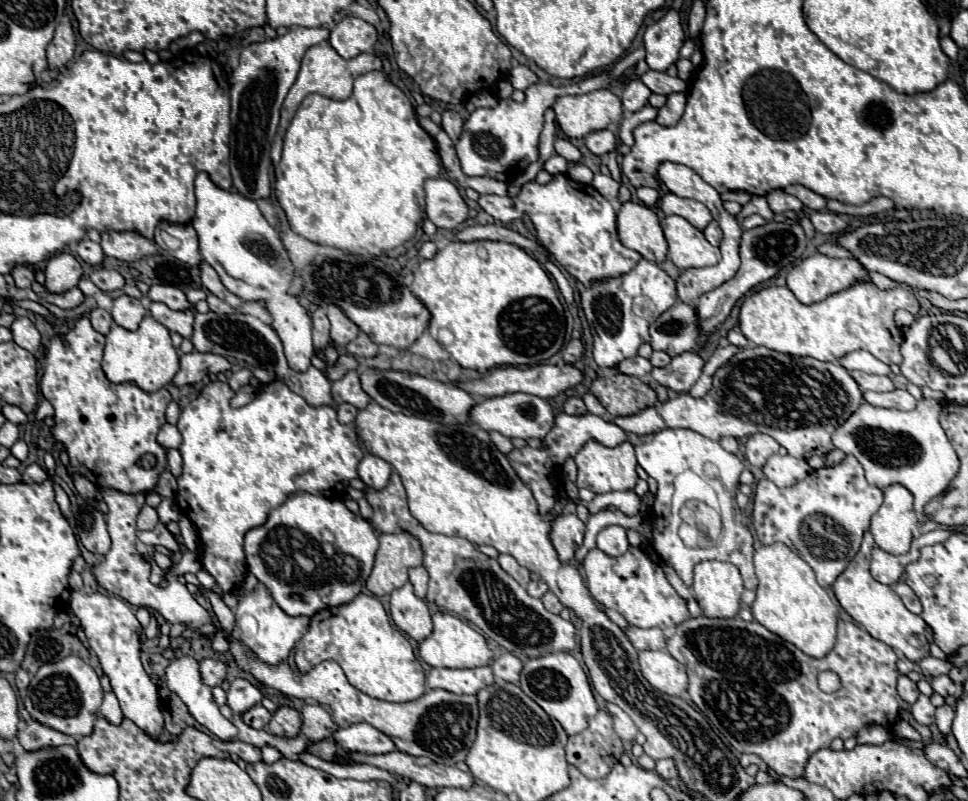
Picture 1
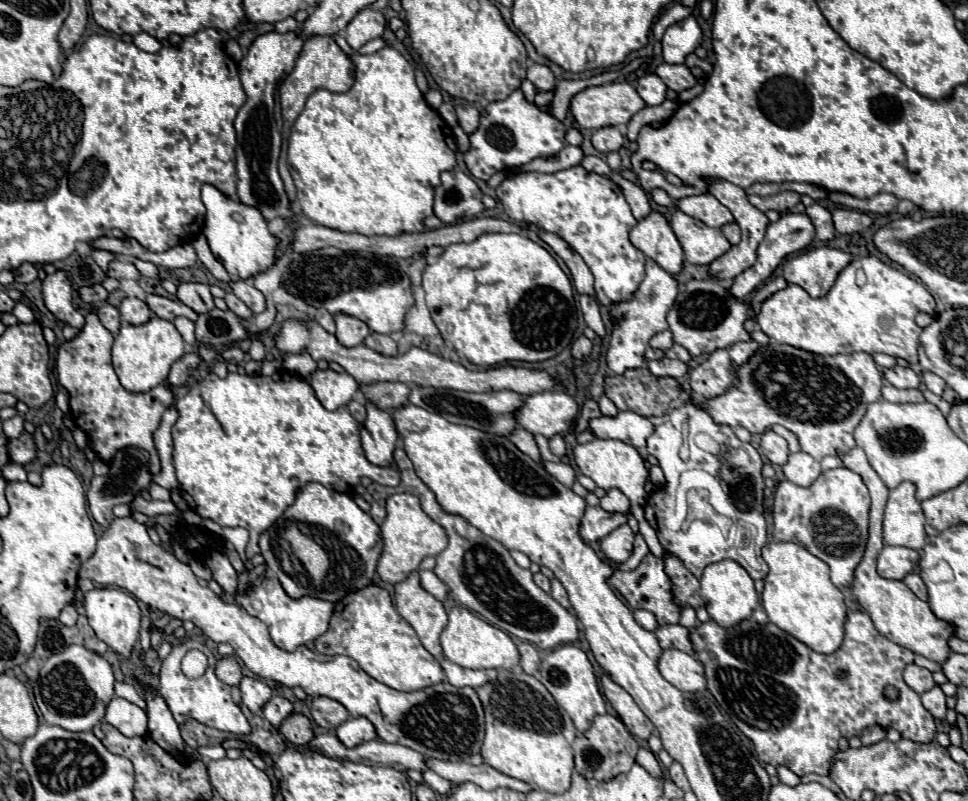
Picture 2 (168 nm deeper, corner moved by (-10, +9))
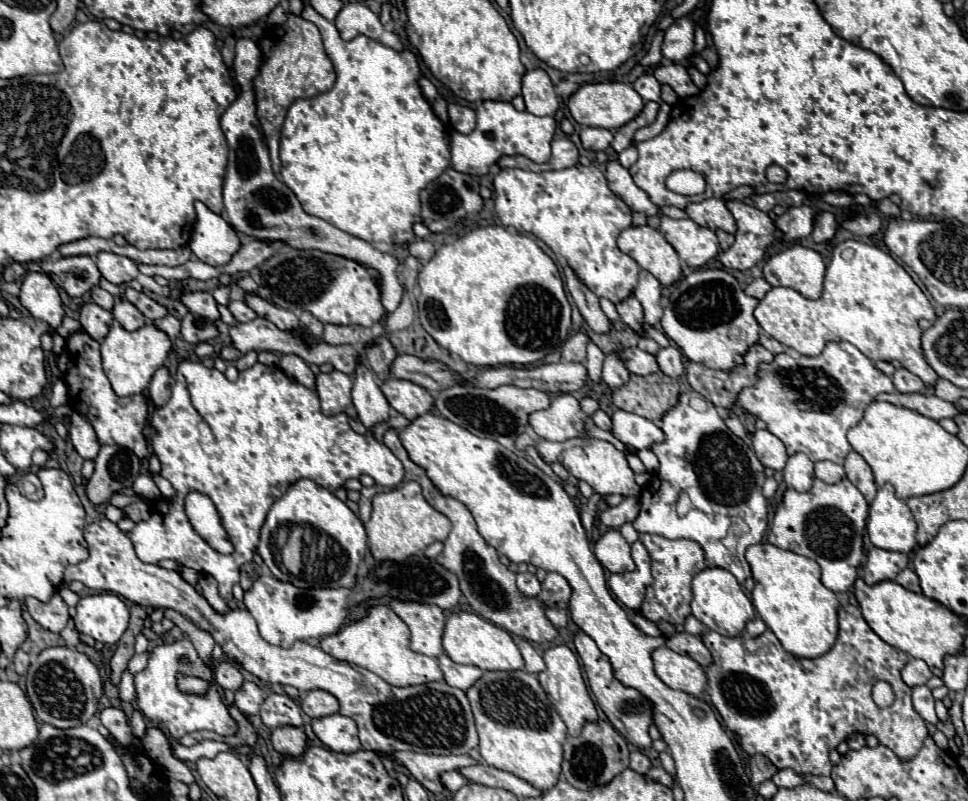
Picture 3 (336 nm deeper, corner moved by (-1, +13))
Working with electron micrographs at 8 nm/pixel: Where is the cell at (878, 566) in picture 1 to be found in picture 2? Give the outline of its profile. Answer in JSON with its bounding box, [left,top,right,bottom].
[878,545,918,579]

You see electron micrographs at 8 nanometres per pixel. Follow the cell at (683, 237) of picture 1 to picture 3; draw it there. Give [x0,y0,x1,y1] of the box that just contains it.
[661,215,719,267]

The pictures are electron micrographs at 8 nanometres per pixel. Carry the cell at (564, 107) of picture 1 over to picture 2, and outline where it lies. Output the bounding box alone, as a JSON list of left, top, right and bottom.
[570,83,644,129]

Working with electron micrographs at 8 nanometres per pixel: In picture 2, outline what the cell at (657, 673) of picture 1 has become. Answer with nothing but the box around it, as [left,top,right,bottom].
[658,649,706,693]

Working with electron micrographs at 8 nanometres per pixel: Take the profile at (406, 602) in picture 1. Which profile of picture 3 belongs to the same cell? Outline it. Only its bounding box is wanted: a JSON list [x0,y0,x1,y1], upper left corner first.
[389,599,445,657]

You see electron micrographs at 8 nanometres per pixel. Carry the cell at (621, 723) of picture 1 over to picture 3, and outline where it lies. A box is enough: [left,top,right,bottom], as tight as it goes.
[575,633,653,749]

